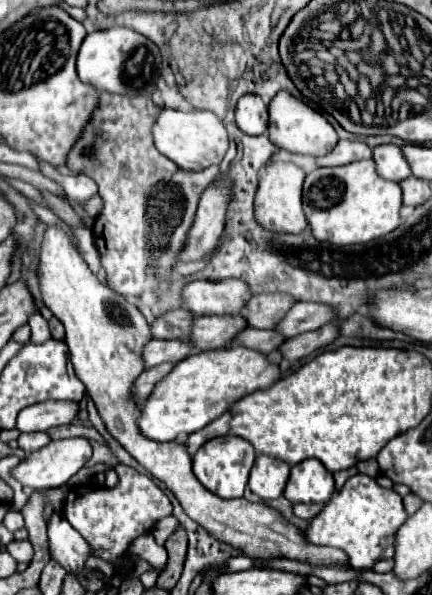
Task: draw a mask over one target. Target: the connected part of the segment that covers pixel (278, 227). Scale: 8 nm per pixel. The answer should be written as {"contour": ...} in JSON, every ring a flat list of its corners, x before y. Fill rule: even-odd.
{"contour":[[273,160,267,164,265,176,259,182,259,190,255,194,255,220,259,226,263,226,269,232,281,232,281,234,299,234,307,228,307,220,301,208,301,186,303,186,305,172,303,168,291,164]]}

